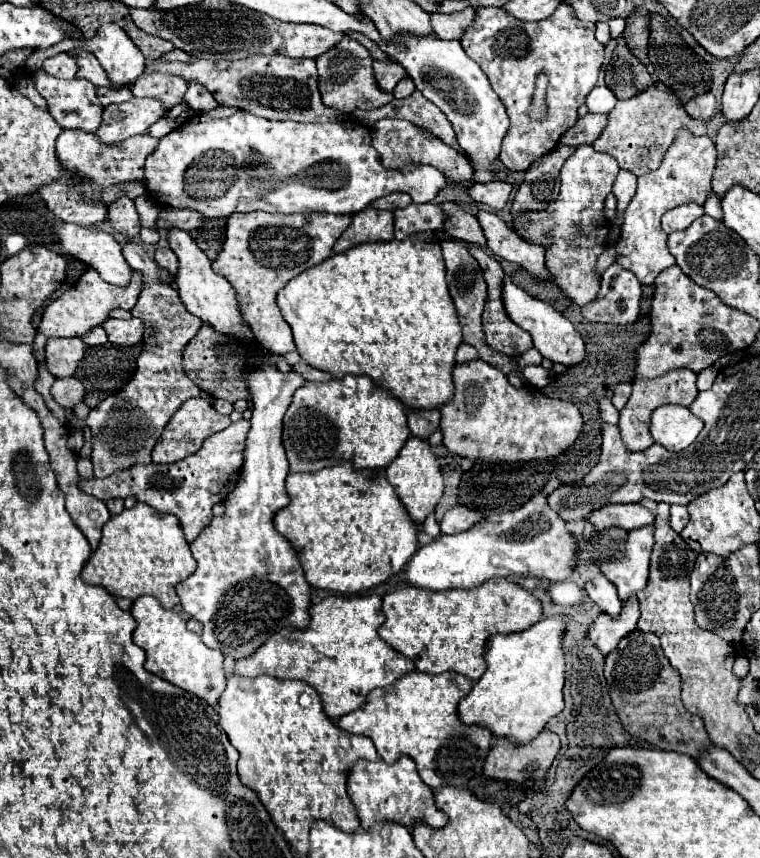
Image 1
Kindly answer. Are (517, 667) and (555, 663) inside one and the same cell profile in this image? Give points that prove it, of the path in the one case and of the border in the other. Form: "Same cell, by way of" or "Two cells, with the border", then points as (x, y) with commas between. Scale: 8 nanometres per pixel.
Same cell, by way of (535, 662)

